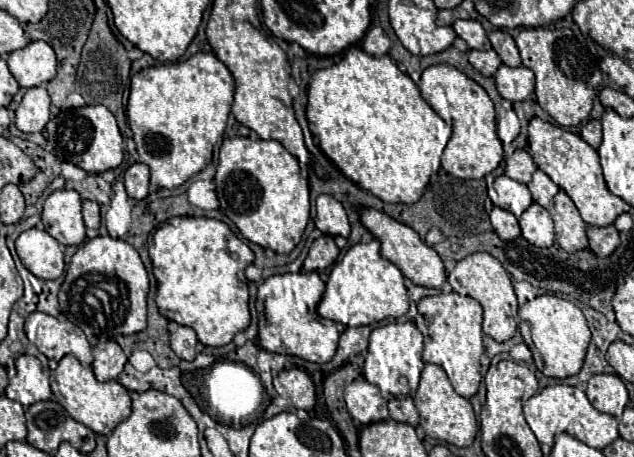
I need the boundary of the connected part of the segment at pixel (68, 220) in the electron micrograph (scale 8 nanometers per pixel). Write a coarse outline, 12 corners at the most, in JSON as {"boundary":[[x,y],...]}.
{"boundary":[[75,190],[43,204],[45,230],[63,246],[85,242]]}

